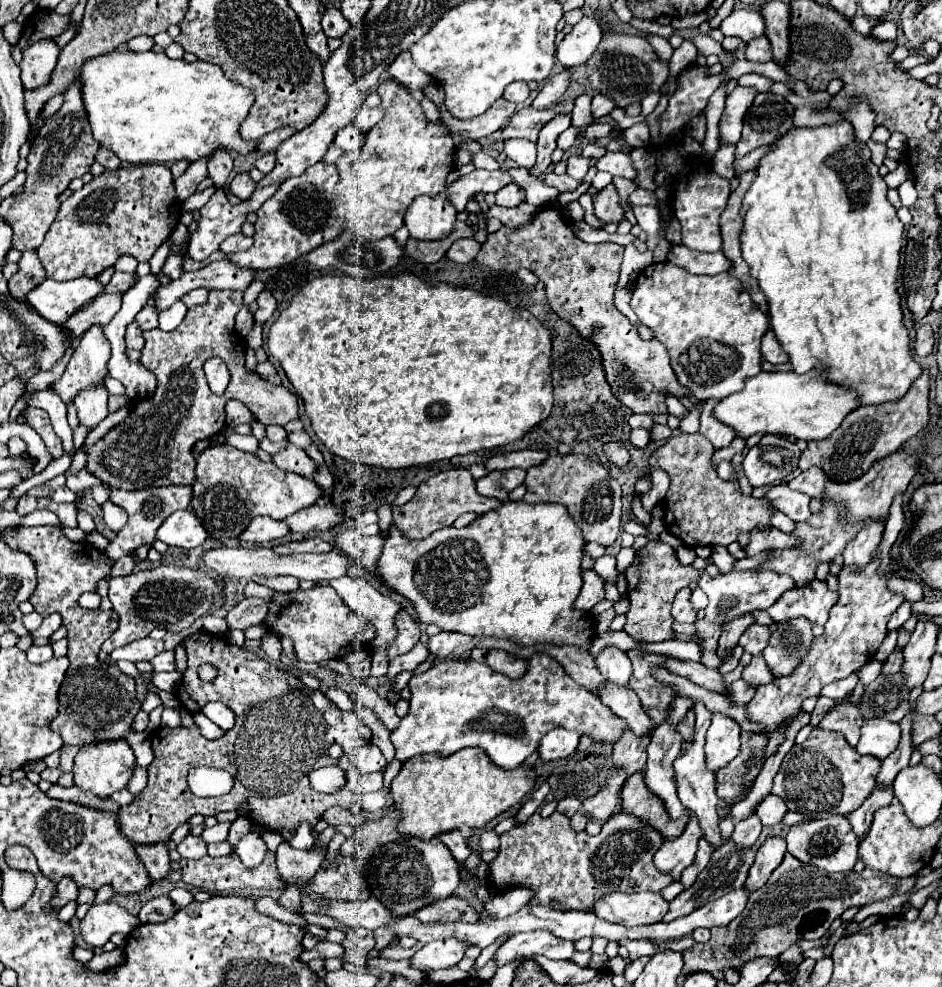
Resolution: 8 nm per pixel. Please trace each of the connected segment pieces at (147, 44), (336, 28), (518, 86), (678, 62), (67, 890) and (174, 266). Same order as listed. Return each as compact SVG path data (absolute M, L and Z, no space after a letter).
M134 37L132 41L128 41L128 49L130 51L136 51L136 53L150 51L152 45L154 45L154 39L152 37Z
M328 9L322 17L322 29L326 37L342 37L348 31L348 21L344 21L344 15L340 9Z
M516 81L516 83L512 83L512 85L506 87L506 91L504 91L502 97L504 97L506 101L512 101L512 103L516 103L516 105L522 105L522 103L528 99L528 95L530 95L528 85L522 83L522 81Z
M684 40L683 43L674 50L669 60L669 75L678 75L686 67L695 63L697 54L698 50L695 45L688 40Z
M70 877L63 878L57 885L56 896L45 906L45 910L61 909L68 902L76 900L78 887Z
M170 251L170 257L168 257L162 273L166 273L170 279L180 277L180 275L182 275L182 255L174 255L174 253Z

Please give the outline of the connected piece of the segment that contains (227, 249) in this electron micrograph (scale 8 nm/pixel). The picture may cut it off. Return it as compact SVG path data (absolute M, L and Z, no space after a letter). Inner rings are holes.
M238 233L238 235L228 237L228 239L220 245L220 251L224 251L224 253L238 253L238 251L246 251L246 249L250 249L250 247L252 247L252 237L246 237L246 235Z

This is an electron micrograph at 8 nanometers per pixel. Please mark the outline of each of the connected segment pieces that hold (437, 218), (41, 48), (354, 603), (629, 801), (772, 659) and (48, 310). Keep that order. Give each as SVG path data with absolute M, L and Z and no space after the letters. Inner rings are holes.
M446 191L438 193L438 195L424 195L418 197L406 211L404 217L404 225L410 231L410 237L414 239L444 239L454 231L454 221L456 221L456 209L454 205L448 201Z
M52 39L38 41L36 45L24 49L24 57L20 61L24 89L40 89L48 85L58 61L58 53L60 49Z
M344 575L344 577L338 577L330 583L330 587L340 595L340 599L356 613L356 615L362 615L364 619L368 619L374 629L376 629L376 637L372 641L373 649L371 654L371 675L374 677L382 677L386 675L388 671L388 645L396 639L396 625L394 625L394 617L396 613L400 611L400 605L396 601L392 601L390 597L382 595L378 589L374 589L368 581L360 581L360 579L354 579L350 575Z
M634 773L632 777L628 777L622 789L622 811L640 817L642 821L658 829L666 839L678 837L688 823L688 817L680 817L680 819L668 817L668 811L660 801L660 797L656 797L646 787L644 773Z
M788 619L778 621L778 629L770 635L770 641L764 649L764 659L772 667L774 677L784 677L800 663L800 657L808 651L812 643L812 625L808 619Z
M78 277L76 281L44 281L30 295L32 309L50 323L64 325L76 309L104 291L104 285L92 277Z

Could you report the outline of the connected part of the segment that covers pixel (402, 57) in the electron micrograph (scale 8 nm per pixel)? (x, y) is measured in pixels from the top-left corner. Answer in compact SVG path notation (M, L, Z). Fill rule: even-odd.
M402 51L396 57L396 61L388 67L388 75L398 83L408 85L410 89L424 89L432 83L432 77L428 77L428 73L420 73L420 69L416 69L408 51Z

